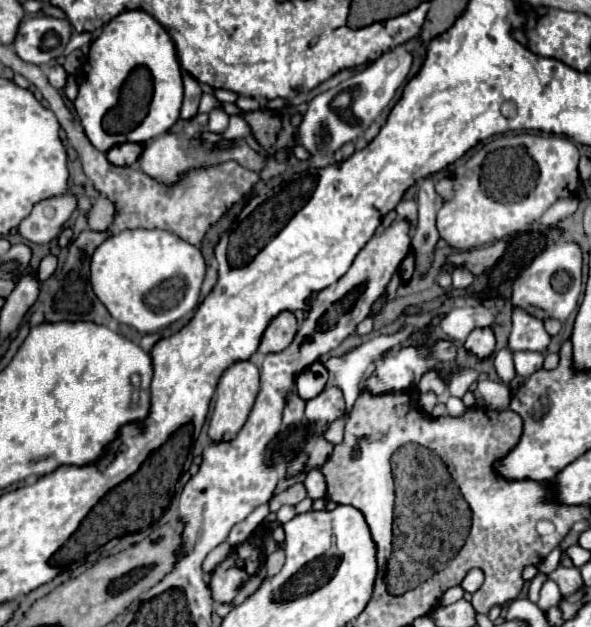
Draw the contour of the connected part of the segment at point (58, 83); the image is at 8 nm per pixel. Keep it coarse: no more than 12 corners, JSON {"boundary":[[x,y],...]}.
{"boundary":[[62,65],[48,71],[48,81],[54,89],[64,89],[66,71]]}

